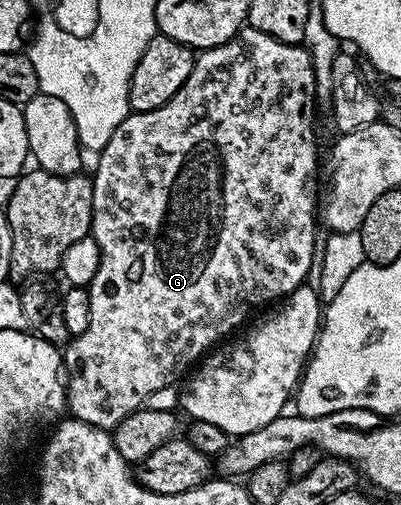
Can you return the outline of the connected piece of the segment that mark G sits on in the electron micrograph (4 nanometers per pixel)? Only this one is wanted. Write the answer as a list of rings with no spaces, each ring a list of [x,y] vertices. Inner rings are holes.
[[[242,27],[238,29],[237,34],[227,43],[216,45],[215,47],[196,54],[191,75],[187,75],[187,83],[183,83],[183,87],[179,87],[179,91],[175,91],[175,95],[171,95],[171,99],[167,99],[167,103],[163,103],[163,107],[155,107],[155,111],[143,111],[142,113],[130,112],[129,116],[123,119],[123,123],[119,123],[119,127],[115,127],[115,135],[111,135],[111,139],[107,139],[107,147],[103,147],[99,151],[98,157],[101,158],[97,161],[97,174],[92,174],[91,177],[93,182],[93,227],[91,235],[95,239],[95,243],[101,252],[99,269],[95,271],[95,279],[91,279],[91,283],[87,287],[89,291],[89,302],[91,303],[91,320],[87,323],[87,331],[83,331],[83,335],[73,337],[63,349],[63,369],[67,374],[64,378],[65,404],[68,412],[72,414],[76,420],[82,421],[83,423],[91,423],[100,429],[113,430],[127,415],[131,415],[136,409],[142,408],[145,400],[151,395],[155,395],[155,391],[159,391],[168,385],[173,385],[174,382],[176,382],[176,377],[179,376],[184,369],[190,368],[189,370],[192,370],[214,346],[224,342],[226,338],[233,335],[228,335],[228,333],[235,332],[236,329],[248,319],[249,312],[251,312],[252,309],[257,309],[260,305],[269,305],[272,301],[278,300],[277,302],[280,302],[282,299],[288,297],[289,294],[294,293],[301,285],[306,284],[306,277],[311,268],[312,256],[315,254],[315,243],[319,239],[317,225],[313,222],[316,217],[317,220],[319,217],[319,193],[317,197],[316,191],[313,190],[313,172],[317,169],[317,137],[313,134],[315,91],[316,81],[315,71],[312,65],[312,55],[303,44],[292,45],[291,43],[283,43],[279,39],[275,39],[271,35],[267,35],[258,29]]]

